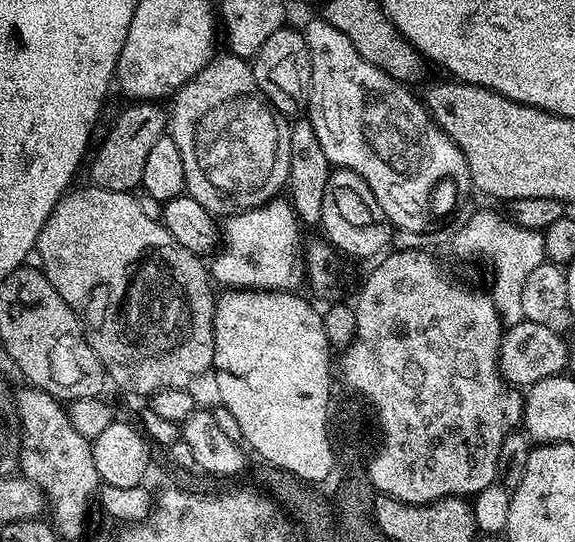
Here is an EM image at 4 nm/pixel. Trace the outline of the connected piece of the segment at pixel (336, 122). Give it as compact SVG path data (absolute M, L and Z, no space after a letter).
M322 18L312 20L308 25L302 28L304 41L310 50L310 90L308 91L308 104L310 105L310 119L314 128L314 134L317 135L318 141L321 142L322 148L325 150L326 158L330 165L336 168L349 168L351 172L356 172L366 182L366 186L370 186L370 190L374 190L374 198L378 198L378 206L382 206L382 210L392 221L396 228L405 228L408 231L427 232L430 224L428 219L432 216L432 191L439 186L443 180L449 180L458 191L469 191L472 188L472 179L470 178L470 170L466 166L466 158L460 153L460 148L451 140L441 128L436 125L432 117L428 115L428 109L424 107L424 101L419 95L415 96L413 89L406 84L400 84L394 78L390 78L390 74L386 74L382 70L378 70L378 66L370 66L370 62L366 62L366 58L362 58L362 54L358 54L358 50L354 50L354 46L350 46L350 38L346 38L346 34L342 34L342 30L334 30L334 26L330 26Z

